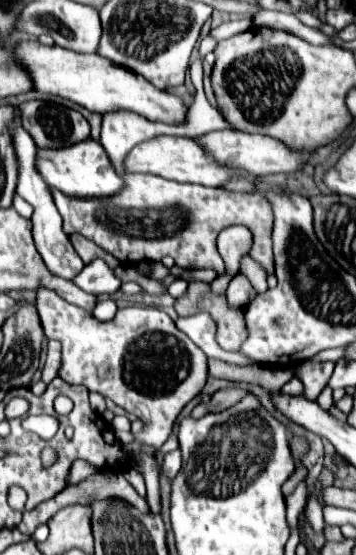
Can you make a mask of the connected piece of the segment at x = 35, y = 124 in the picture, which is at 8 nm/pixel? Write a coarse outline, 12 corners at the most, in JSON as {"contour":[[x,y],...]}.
{"contour":[[21,104],[23,126],[39,148],[89,138],[89,122],[63,104]]}

